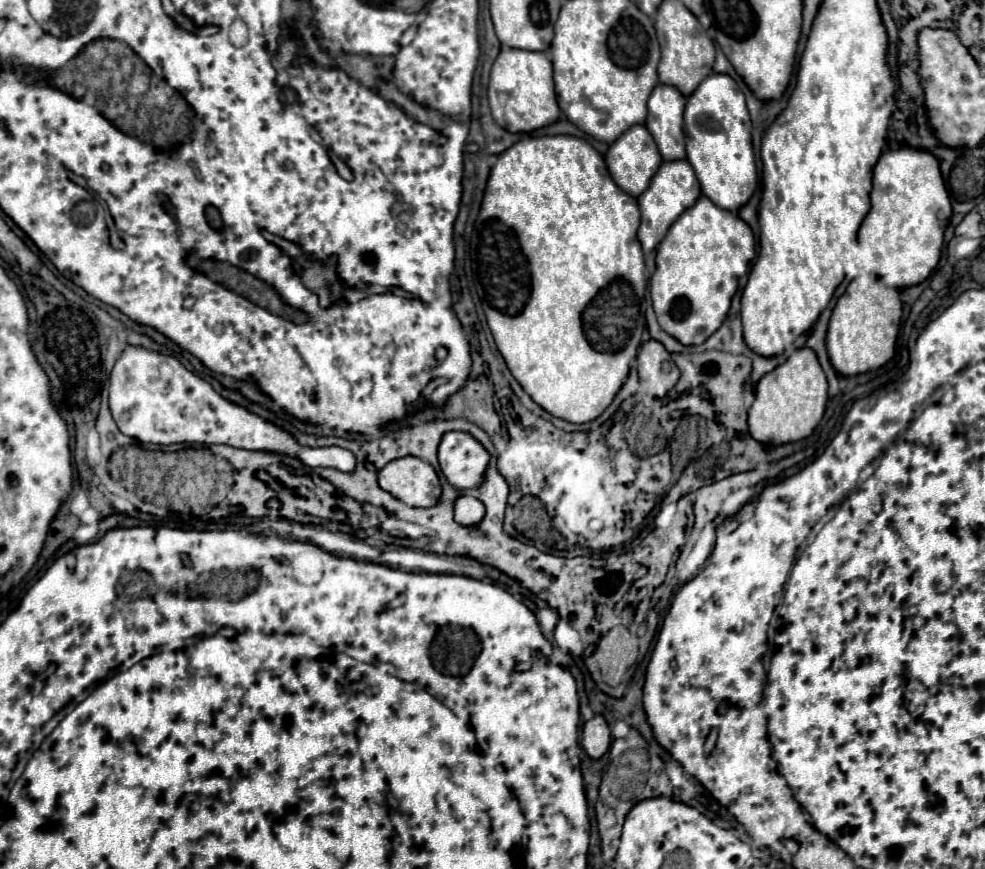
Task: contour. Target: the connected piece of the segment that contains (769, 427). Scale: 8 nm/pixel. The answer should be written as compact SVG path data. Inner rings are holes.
M811 349L795 351L787 363L765 375L755 391L755 403L749 411L749 433L763 445L795 443L813 433L827 405L827 379Z

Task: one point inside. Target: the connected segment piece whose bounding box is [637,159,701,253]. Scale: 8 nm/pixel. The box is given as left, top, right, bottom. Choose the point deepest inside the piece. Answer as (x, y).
(674, 188)

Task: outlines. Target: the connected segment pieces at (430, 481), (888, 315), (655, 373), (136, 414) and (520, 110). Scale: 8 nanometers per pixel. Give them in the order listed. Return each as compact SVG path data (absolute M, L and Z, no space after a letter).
M415 457L391 461L379 473L379 485L409 507L431 507L441 495L441 483L435 469Z
M861 275L853 279L847 291L839 297L827 331L827 351L837 373L853 377L875 371L889 363L895 355L895 341L901 325L899 291L883 285L877 277Z
M655 339L641 345L637 371L643 393L651 397L665 397L667 391L679 381L679 369L675 367L669 351Z
M127 345L115 361L109 381L109 407L119 431L141 443L223 443L247 451L267 451L295 457L307 467L335 467L345 473L355 471L355 455L351 451L341 447L313 449L301 445L291 433L221 397L211 383L185 369L177 357Z
M501 47L489 79L489 107L499 127L511 133L529 133L559 119L559 105L553 89L553 69L547 53Z

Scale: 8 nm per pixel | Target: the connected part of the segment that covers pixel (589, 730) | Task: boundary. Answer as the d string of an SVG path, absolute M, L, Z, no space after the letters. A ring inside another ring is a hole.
M595 715L593 719L589 719L583 725L583 735L581 735L581 745L585 749L585 753L591 759L599 759L607 753L609 745L611 745L611 731L607 721L601 715Z

